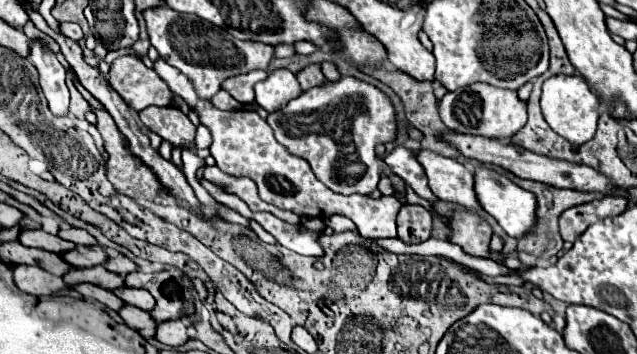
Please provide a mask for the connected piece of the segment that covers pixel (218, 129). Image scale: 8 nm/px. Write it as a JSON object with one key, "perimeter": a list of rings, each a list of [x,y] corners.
{"perimeter":[[[157,58],[153,68],[167,82],[171,92],[179,94],[189,104],[189,108],[199,112],[199,120],[211,130],[213,142],[209,148],[211,148],[211,156],[215,158],[217,166],[225,174],[251,178],[259,188],[261,200],[265,200],[277,208],[291,210],[299,216],[309,216],[309,218],[311,216],[329,218],[333,214],[347,216],[355,222],[355,226],[363,238],[395,238],[397,236],[395,218],[401,208],[401,202],[395,196],[383,196],[383,198],[375,200],[375,198],[363,196],[363,194],[345,196],[345,194],[337,194],[337,192],[325,188],[325,184],[321,180],[317,180],[311,166],[305,164],[303,158],[291,154],[287,148],[283,148],[273,138],[271,126],[257,112],[253,112],[253,110],[231,110],[231,112],[217,110],[209,100],[197,98],[189,78],[183,72],[179,72],[177,68],[169,66],[165,60]]]}

